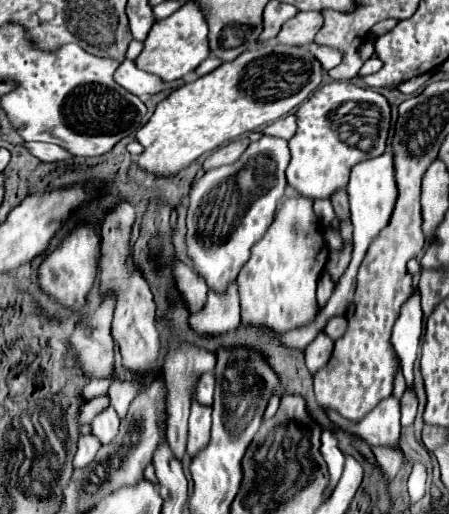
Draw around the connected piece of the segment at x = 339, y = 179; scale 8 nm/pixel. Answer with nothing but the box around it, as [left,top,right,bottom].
[286,81,390,199]

